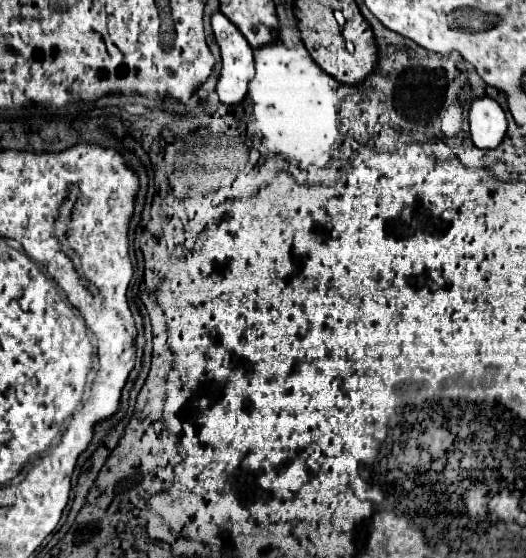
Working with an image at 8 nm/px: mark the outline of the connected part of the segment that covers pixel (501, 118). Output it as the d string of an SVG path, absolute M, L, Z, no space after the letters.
M479 97L471 101L469 125L473 143L479 149L495 149L507 131L507 119L499 103L491 97Z

